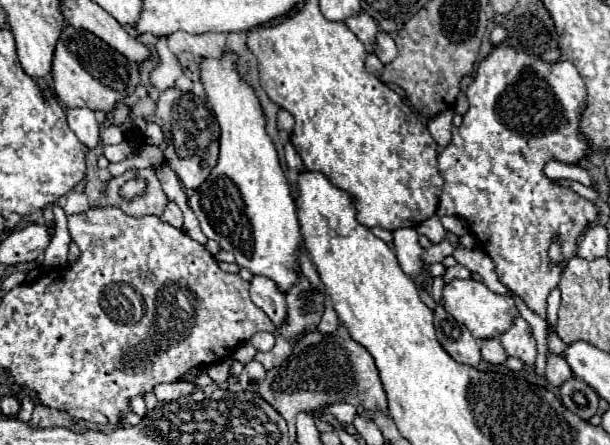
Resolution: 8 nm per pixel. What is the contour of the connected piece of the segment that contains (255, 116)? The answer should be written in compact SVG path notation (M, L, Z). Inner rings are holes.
M228 50L220 58L202 58L200 60L200 78L206 90L206 98L214 110L214 116L220 124L220 158L210 176L202 182L202 186L192 192L188 198L190 208L200 220L202 232L216 240L222 250L228 250L236 256L236 264L248 268L252 274L262 274L272 278L282 292L286 292L300 276L300 266L294 256L294 250L302 244L296 202L290 196L290 186L284 176L284 170L278 160L276 146L266 132L266 116L256 96L252 84L248 84L238 72L238 54Z

